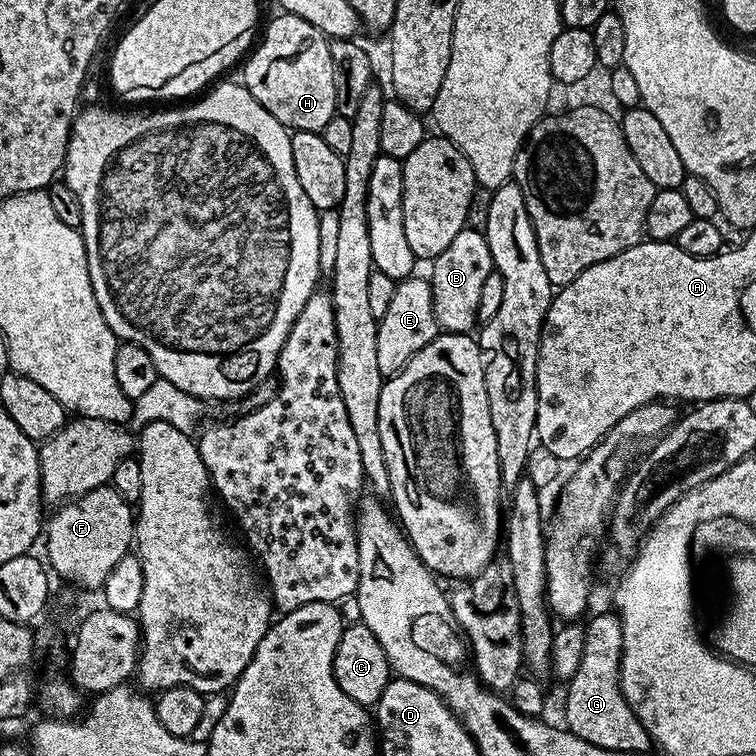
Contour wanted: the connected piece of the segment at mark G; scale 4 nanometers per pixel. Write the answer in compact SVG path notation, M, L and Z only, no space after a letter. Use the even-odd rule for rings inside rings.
M615 611L593 615L584 633L586 646L582 663L567 681L568 701L564 704L567 731L599 748L620 752L644 752L650 748L650 737L642 722L632 711L620 688L620 659L624 653L624 627Z

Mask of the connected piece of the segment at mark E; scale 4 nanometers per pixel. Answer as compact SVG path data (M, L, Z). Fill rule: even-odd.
M413 274L407 280L401 280L394 290L394 298L390 298L390 307L376 325L378 330L378 370L385 378L396 376L434 338L441 335L442 329L435 318L434 294L428 278Z

